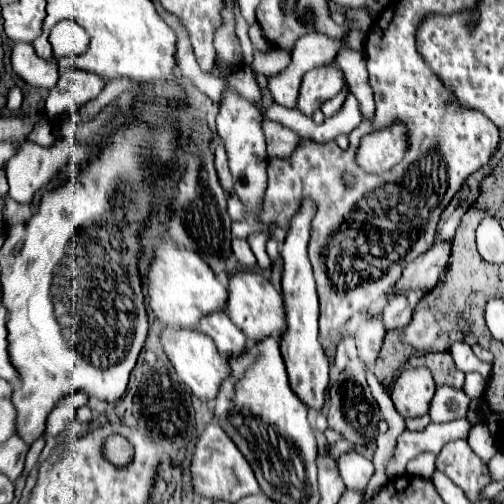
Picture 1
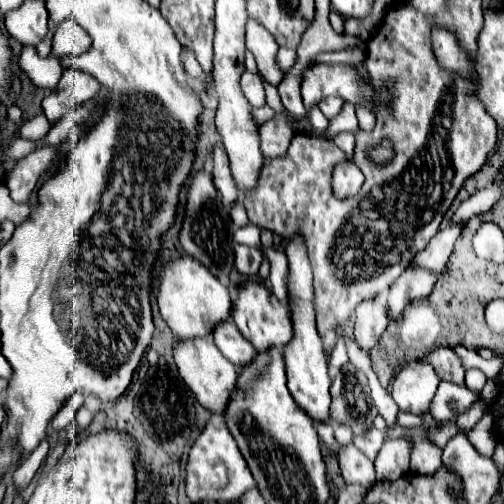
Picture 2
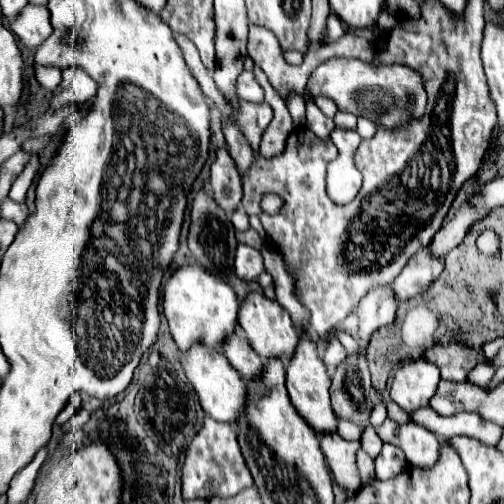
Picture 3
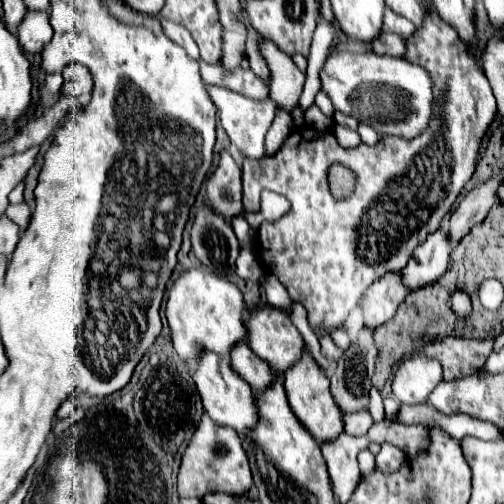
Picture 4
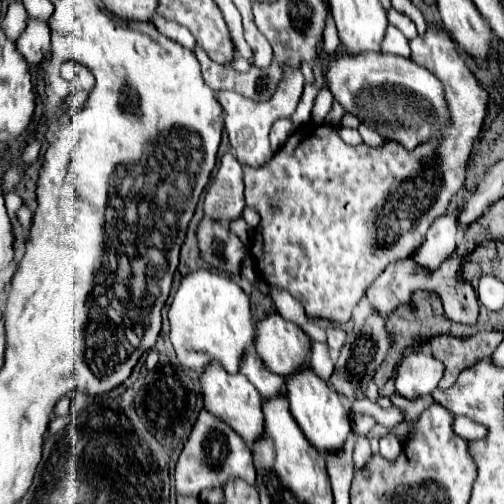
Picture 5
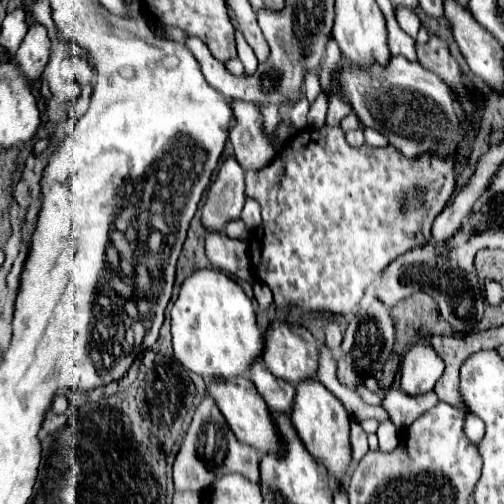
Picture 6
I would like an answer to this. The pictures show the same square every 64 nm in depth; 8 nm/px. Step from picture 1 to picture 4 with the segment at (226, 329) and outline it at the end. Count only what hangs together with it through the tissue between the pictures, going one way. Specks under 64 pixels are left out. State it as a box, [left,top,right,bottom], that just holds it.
[230,340,272,392]

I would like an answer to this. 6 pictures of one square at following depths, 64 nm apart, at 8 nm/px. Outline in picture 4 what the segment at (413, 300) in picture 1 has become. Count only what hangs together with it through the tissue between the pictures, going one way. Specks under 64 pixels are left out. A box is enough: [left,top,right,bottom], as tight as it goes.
[402,230,452,292]

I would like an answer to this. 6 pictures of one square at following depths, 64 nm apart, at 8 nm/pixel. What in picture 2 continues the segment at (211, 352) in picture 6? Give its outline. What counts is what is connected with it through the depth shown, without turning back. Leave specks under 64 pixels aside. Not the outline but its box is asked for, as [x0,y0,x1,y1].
[156,256,232,340]

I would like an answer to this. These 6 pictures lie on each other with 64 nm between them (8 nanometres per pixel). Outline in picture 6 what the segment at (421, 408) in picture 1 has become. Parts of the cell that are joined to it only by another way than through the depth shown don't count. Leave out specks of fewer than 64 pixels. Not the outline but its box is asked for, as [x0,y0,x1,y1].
[400,346,444,396]

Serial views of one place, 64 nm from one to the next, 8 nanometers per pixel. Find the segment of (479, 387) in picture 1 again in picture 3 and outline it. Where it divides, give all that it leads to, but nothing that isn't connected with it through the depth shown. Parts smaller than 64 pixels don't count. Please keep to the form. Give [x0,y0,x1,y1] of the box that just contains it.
[466,364,494,386]

